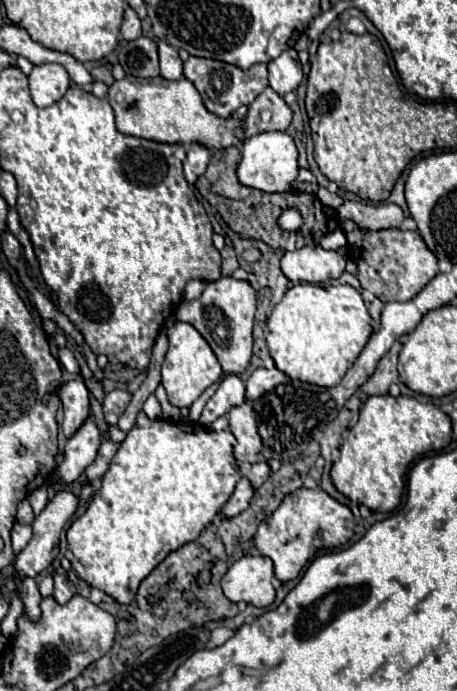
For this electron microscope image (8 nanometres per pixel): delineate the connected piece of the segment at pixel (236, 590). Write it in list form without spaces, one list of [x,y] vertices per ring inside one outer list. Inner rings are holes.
[[[249,555],[249,557],[241,557],[239,561],[235,561],[231,565],[231,569],[225,573],[225,577],[221,581],[221,587],[223,587],[225,597],[231,599],[233,603],[245,601],[255,607],[267,607],[275,599],[275,587],[271,585],[271,581],[273,581],[273,561],[269,557]]]

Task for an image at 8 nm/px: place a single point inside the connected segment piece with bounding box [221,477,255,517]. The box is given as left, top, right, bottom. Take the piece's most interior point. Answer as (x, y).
(239, 501)

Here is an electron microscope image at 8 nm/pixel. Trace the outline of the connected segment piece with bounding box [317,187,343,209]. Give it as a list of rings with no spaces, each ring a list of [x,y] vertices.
[[[319,187],[319,189],[317,189],[317,197],[321,199],[321,203],[325,203],[327,207],[333,207],[333,209],[337,209],[337,207],[343,203],[343,199],[341,199],[339,195],[329,193],[325,187]]]

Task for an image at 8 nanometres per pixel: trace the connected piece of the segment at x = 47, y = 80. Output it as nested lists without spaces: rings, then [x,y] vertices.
[[[57,63],[33,65],[33,71],[29,73],[29,89],[37,107],[53,105],[57,99],[61,99],[61,95],[65,95],[69,83],[71,81],[65,67]]]

